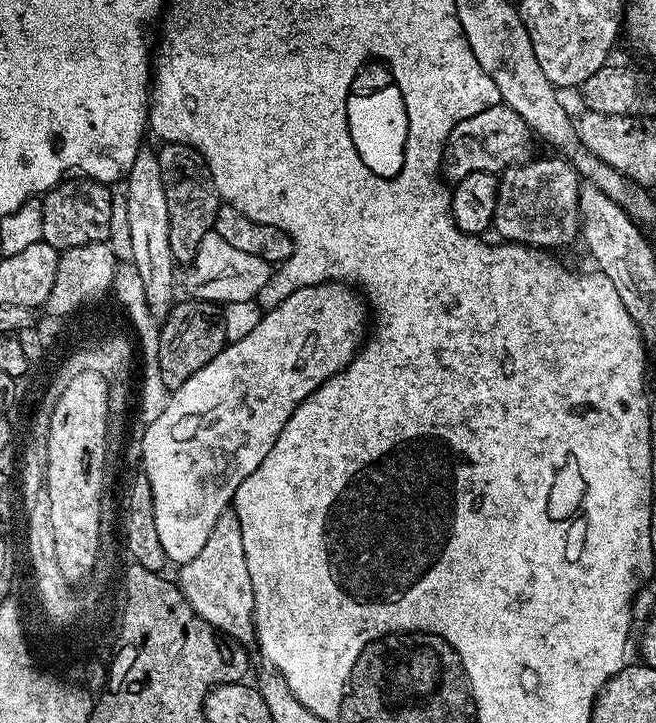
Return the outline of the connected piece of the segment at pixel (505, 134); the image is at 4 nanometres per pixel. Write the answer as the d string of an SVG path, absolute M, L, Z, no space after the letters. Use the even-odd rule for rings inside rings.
M503 102L490 106L482 110L482 114L474 114L450 130L450 138L444 143L444 157L440 163L443 179L455 182L475 172L503 174L507 168L527 164L534 156L532 140L532 129L510 106Z

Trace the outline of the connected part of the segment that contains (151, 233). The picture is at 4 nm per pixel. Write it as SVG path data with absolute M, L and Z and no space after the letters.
M148 146L141 147L138 158L134 158L134 166L130 166L124 180L124 195L127 198L127 214L129 215L131 261L137 264L139 277L145 287L146 302L149 310L156 318L167 316L168 309L174 303L172 283L177 283L178 272L173 267L174 261L170 250L170 230L168 229L168 211L166 210L166 190L162 182L160 157Z

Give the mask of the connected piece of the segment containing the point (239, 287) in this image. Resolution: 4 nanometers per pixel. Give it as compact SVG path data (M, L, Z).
M214 230L208 232L202 242L198 242L198 250L185 268L188 268L182 272L182 284L184 280L184 288L188 291L185 293L191 299L211 300L217 306L255 301L274 271L273 265L262 258L254 258L254 254L246 254L243 250L230 246L230 242L226 242L226 238Z

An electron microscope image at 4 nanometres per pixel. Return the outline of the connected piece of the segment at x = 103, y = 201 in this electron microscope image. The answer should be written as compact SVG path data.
M72 176L43 193L42 242L61 252L76 245L105 243L110 234L113 191L88 177Z

